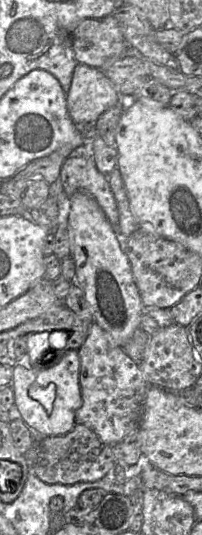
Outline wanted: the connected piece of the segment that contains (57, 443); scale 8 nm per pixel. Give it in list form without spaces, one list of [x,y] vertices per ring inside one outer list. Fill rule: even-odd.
[[[76,423],[74,428],[64,435],[34,435],[35,445],[24,455],[28,461],[28,468],[45,483],[74,484],[95,481],[104,477],[116,464],[112,445],[103,442],[84,424]]]

